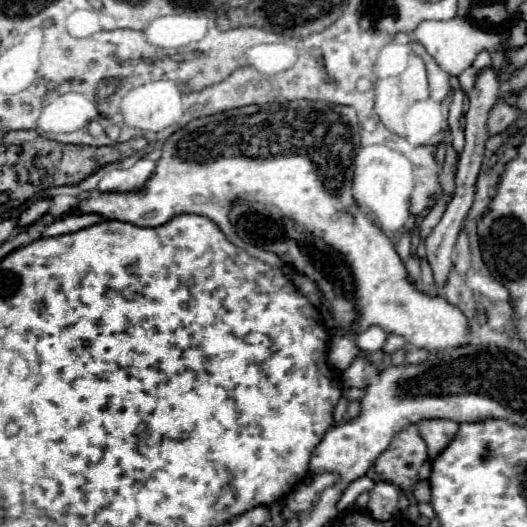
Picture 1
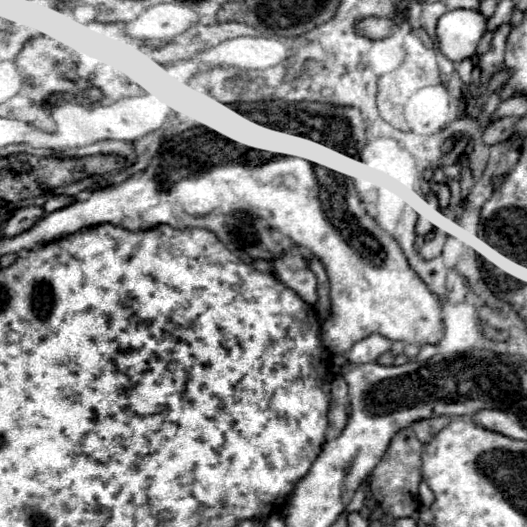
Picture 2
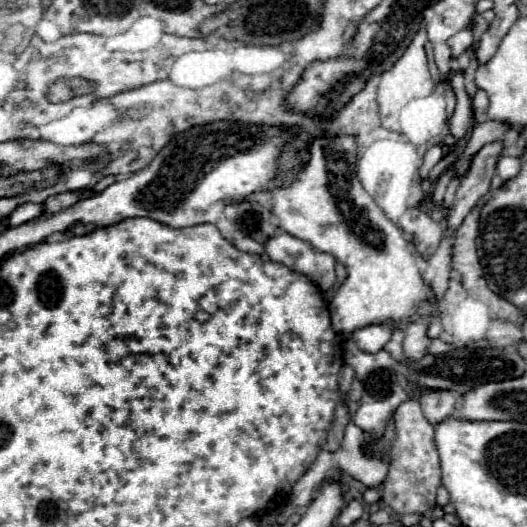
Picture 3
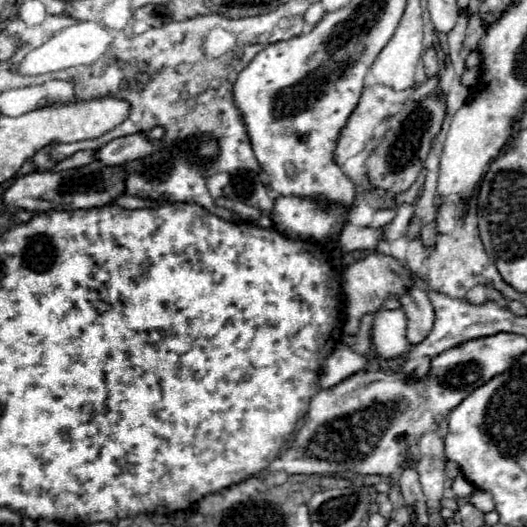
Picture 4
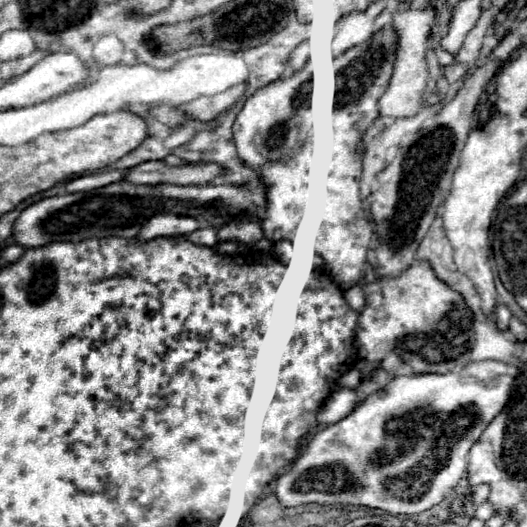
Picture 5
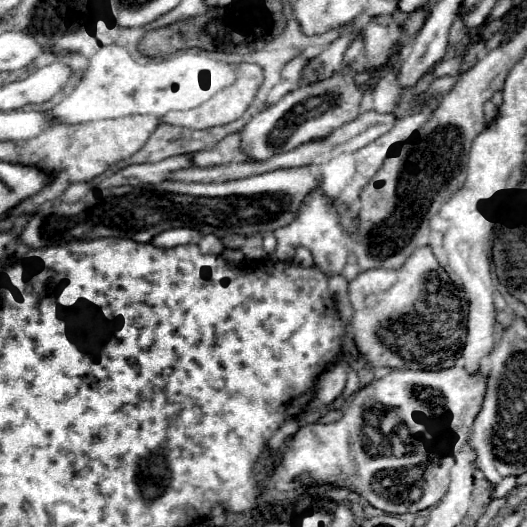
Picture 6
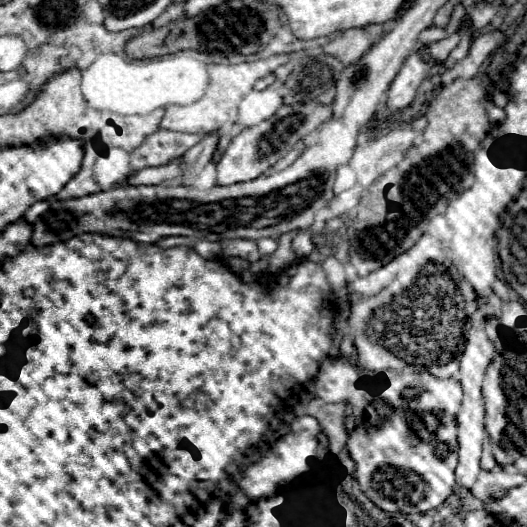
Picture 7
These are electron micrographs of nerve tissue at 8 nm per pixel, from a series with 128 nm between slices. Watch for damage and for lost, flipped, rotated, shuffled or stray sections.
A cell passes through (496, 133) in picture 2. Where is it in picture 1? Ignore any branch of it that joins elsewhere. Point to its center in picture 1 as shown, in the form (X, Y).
(503, 115)

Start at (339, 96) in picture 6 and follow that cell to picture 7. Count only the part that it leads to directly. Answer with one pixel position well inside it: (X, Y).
(257, 149)

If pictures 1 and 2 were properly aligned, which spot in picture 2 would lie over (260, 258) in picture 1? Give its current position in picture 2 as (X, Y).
(255, 267)

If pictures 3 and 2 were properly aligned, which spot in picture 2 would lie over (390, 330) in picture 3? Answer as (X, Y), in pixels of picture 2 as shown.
(384, 340)

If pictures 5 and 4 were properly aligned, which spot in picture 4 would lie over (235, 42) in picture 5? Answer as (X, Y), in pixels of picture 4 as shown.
(235, 11)

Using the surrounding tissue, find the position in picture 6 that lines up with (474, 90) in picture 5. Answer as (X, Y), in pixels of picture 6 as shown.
(471, 89)

